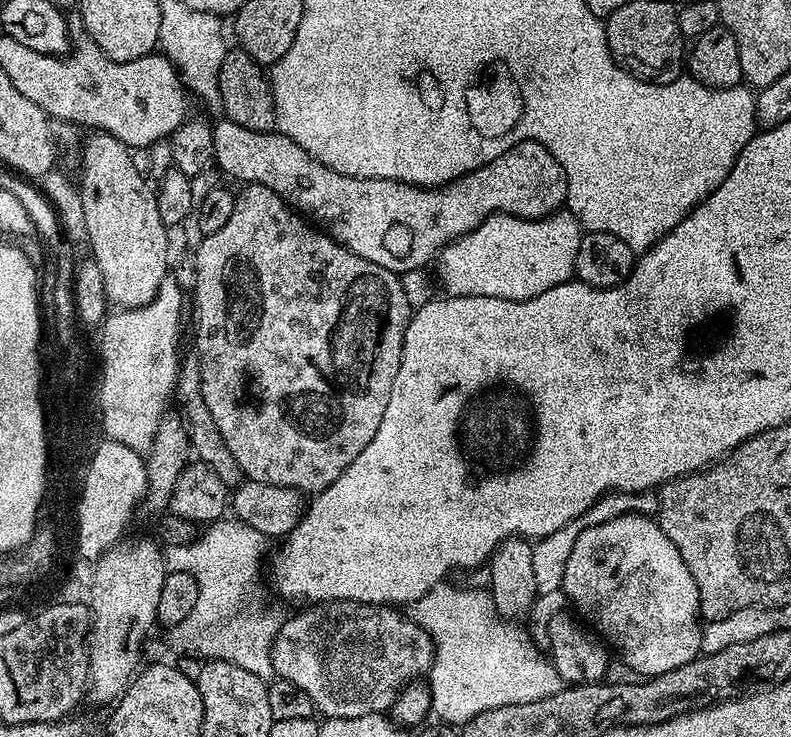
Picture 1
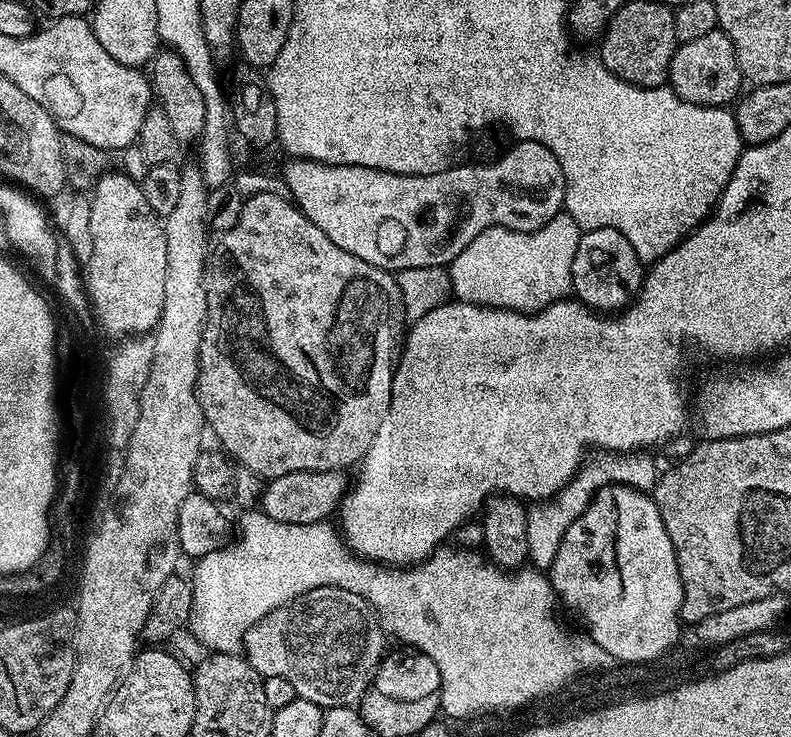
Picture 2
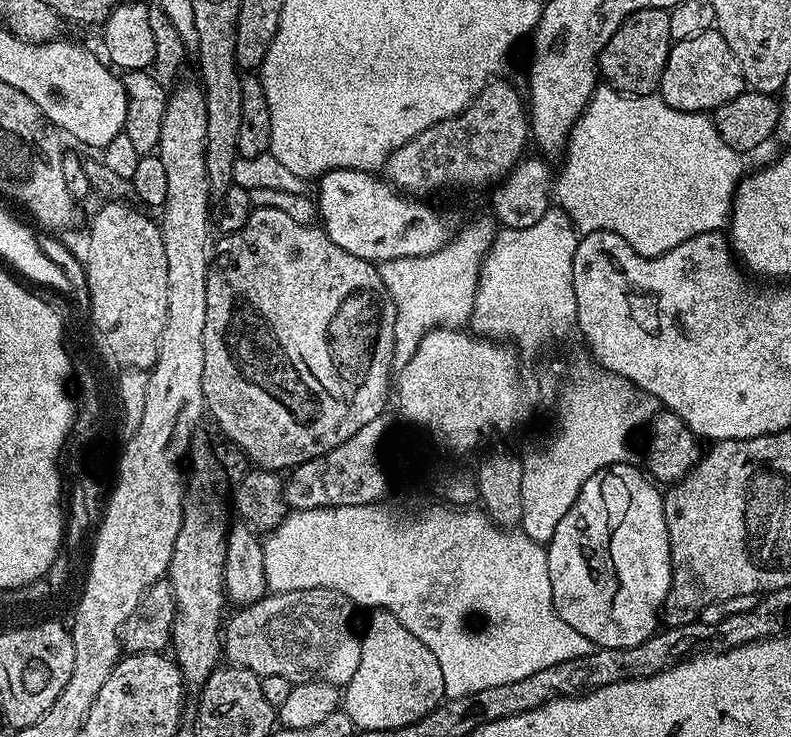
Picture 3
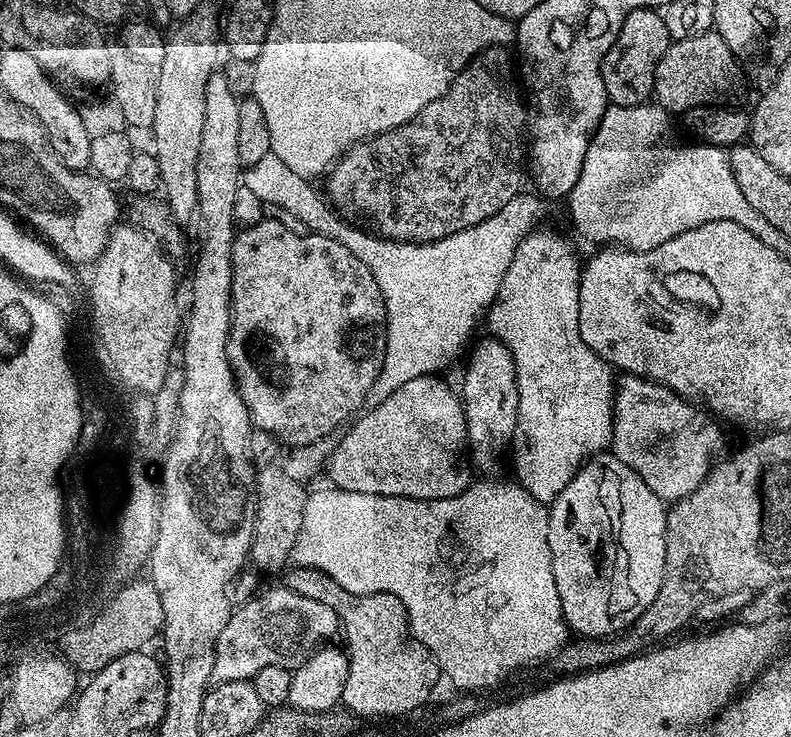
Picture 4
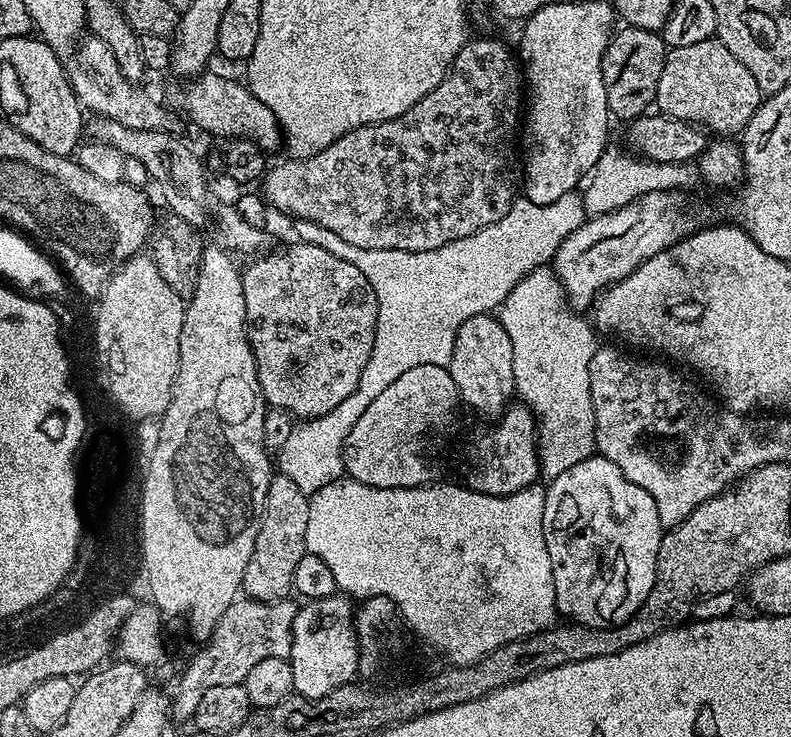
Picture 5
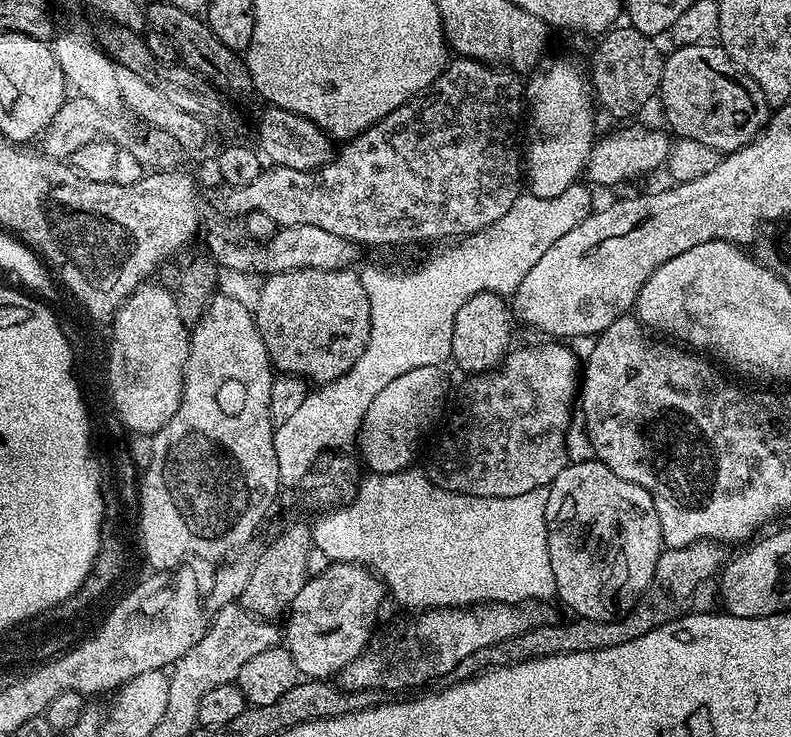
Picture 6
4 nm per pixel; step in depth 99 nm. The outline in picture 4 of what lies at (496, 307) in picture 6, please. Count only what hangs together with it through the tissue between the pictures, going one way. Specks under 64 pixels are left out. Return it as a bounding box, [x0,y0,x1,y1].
[462,339,518,478]

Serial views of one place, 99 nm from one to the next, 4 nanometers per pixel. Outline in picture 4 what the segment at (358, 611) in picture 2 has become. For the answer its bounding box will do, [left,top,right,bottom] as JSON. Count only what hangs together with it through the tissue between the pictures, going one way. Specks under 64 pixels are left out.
[212,586,341,684]

